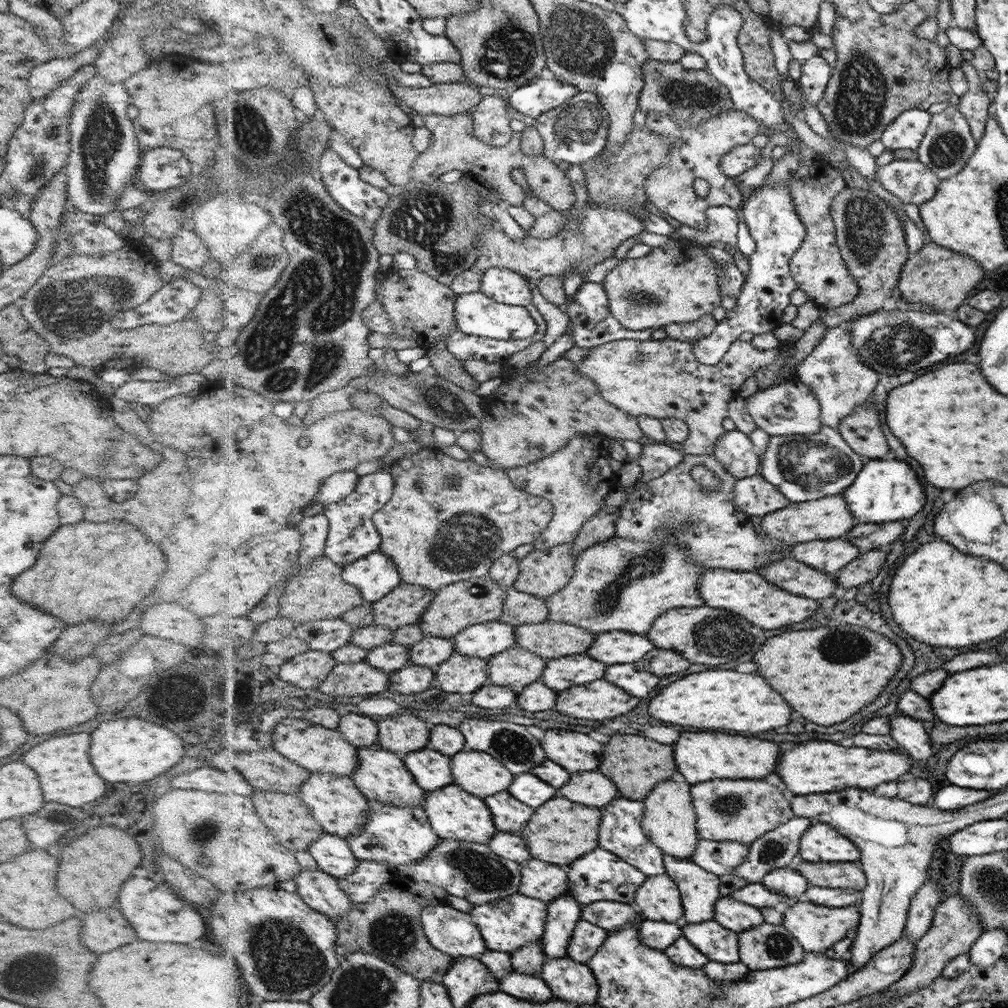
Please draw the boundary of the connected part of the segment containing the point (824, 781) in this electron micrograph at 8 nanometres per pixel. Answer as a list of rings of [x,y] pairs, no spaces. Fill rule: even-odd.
[[[808,742],[792,748],[790,752],[784,752],[778,776],[796,796],[838,792],[854,787],[874,791],[884,782],[898,780],[901,776],[904,778],[913,765],[914,760],[906,751],[846,748],[834,742]]]

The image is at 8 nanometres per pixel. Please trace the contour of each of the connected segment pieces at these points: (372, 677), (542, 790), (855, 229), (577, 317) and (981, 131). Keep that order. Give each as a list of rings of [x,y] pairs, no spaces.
[[[368,660],[354,664],[339,664],[315,691],[336,696],[376,696],[389,690],[392,673],[370,665]]]
[[[531,772],[515,775],[514,782],[508,787],[507,791],[523,801],[524,804],[530,806],[530,808],[538,808],[544,802],[558,796],[558,789],[540,780]]]
[[[845,187],[831,203],[837,246],[850,274],[859,284],[858,296],[838,308],[824,308],[820,320],[826,326],[839,326],[855,318],[872,314],[884,308],[887,298],[895,294],[899,274],[908,261],[903,222],[893,208],[876,193],[858,188]]]
[[[582,282],[580,288],[574,294],[573,299],[568,301],[567,296],[567,307],[565,308],[566,314],[571,320],[571,333],[573,338],[573,346],[578,348],[588,348],[591,349],[595,346],[600,346],[601,344],[617,341],[617,340],[648,340],[651,338],[651,334],[656,328],[646,328],[644,330],[628,330],[624,328],[618,320],[616,320],[611,313],[611,310],[608,308],[608,297],[606,296],[606,291],[604,290],[603,284],[600,282]]]
[[[964,60],[961,68],[969,82],[969,87],[968,92],[959,98],[958,106],[963,116],[970,122],[972,135],[979,140],[986,135],[986,125],[991,118],[992,96],[984,91],[980,73],[970,62]]]

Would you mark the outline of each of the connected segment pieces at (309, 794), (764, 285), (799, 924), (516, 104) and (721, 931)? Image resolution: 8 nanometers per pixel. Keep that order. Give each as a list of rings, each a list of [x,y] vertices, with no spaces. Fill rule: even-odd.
[[[312,772],[312,774],[298,792],[298,796],[309,804],[319,823],[328,833],[346,839],[363,832],[369,823],[369,814],[373,808],[371,799],[360,790],[353,777],[340,776],[332,772]]]
[[[782,183],[778,184],[778,186],[763,185],[760,190],[756,190],[751,194],[747,202],[743,204],[739,213],[742,220],[747,224],[750,236],[755,242],[755,249],[747,258],[750,270],[744,274],[743,287],[732,311],[727,311],[726,318],[718,321],[716,328],[706,338],[692,342],[695,356],[701,362],[715,365],[724,356],[724,353],[731,348],[732,342],[740,338],[740,334],[744,334],[744,332],[752,332],[754,335],[764,334],[783,323],[785,308],[790,305],[790,294],[797,289],[796,281],[790,274],[789,262],[807,235],[807,226],[802,222],[797,209],[795,209],[796,206],[790,193],[790,186],[791,183]]]
[[[801,899],[783,914],[783,925],[796,937],[796,940],[799,940],[806,952],[826,952],[859,926],[860,917],[856,905],[828,908]]]
[[[538,77],[530,84],[509,92],[510,106],[520,114],[536,119],[544,115],[544,112],[552,111],[566,103],[580,90],[574,84],[560,81],[558,77],[553,79]]]
[[[714,919],[700,924],[682,926],[683,935],[710,961],[732,964],[738,962],[739,933],[724,928]]]

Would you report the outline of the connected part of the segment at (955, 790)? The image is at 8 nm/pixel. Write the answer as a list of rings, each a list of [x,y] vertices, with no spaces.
[[[944,783],[934,794],[934,807],[940,810],[958,810],[990,798],[996,792],[962,788]]]

